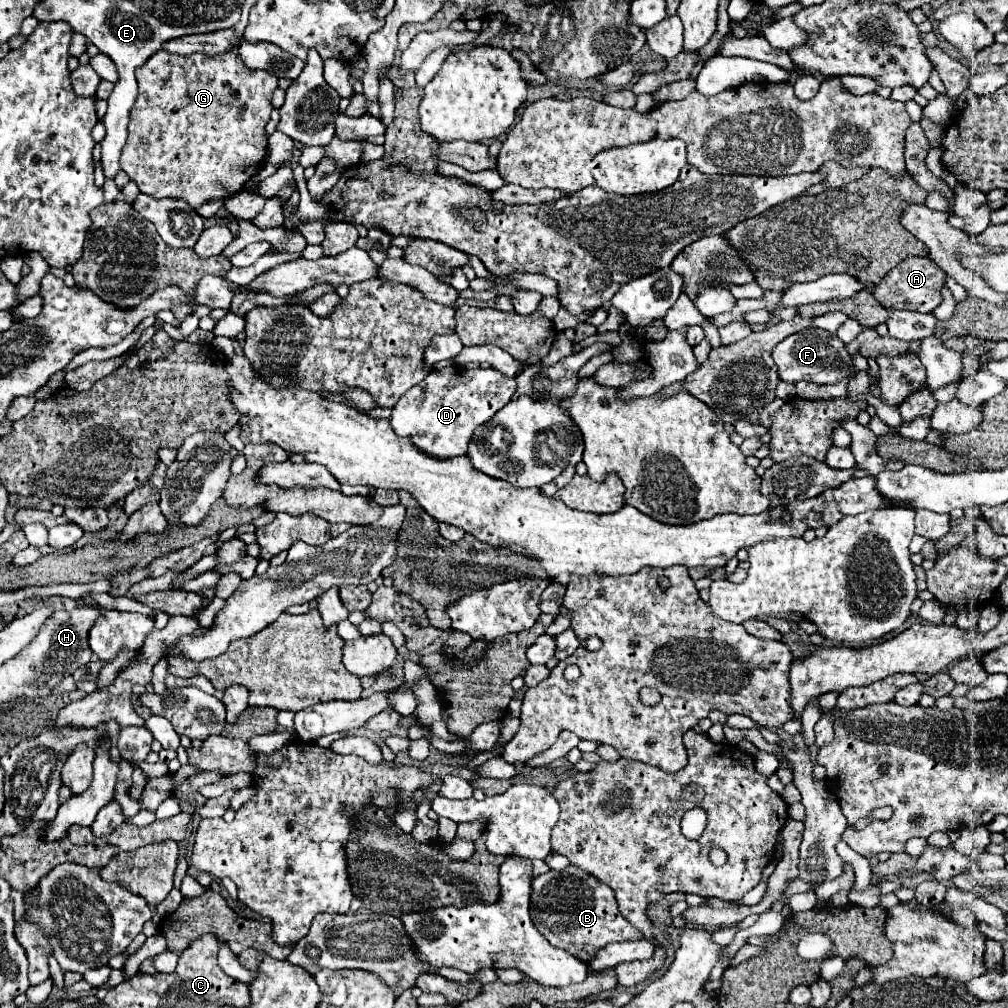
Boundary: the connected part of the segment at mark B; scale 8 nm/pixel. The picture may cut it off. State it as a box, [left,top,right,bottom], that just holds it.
[531,865,641,963]

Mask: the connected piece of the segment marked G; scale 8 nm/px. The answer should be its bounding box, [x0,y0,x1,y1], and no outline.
[121,47,277,209]

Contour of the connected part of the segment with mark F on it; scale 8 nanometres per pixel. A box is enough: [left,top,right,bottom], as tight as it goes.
[773,327,857,385]

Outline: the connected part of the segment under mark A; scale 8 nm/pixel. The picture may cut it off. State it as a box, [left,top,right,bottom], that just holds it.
[873,257,945,313]

